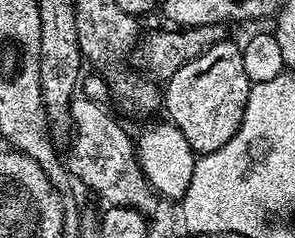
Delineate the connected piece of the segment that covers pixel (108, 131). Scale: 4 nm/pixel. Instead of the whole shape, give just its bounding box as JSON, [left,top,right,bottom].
[65,97,159,216]

